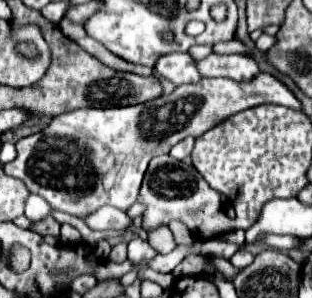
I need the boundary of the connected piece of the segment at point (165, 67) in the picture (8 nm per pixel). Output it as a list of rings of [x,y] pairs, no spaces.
[[[172,53],[172,55],[164,55],[158,63],[156,63],[156,71],[166,77],[168,81],[172,81],[176,87],[184,85],[184,83],[198,83],[202,79],[196,61],[192,59],[190,53]]]

